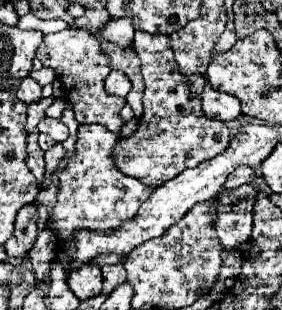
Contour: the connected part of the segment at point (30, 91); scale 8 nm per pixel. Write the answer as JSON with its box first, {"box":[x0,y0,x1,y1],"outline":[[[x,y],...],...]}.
{"box":[18,75,42,103],"outline":[[[30,75],[24,77],[24,81],[20,81],[20,89],[18,89],[18,97],[24,101],[24,103],[34,103],[38,101],[42,95],[40,95],[42,87],[40,83],[36,83]]]}

